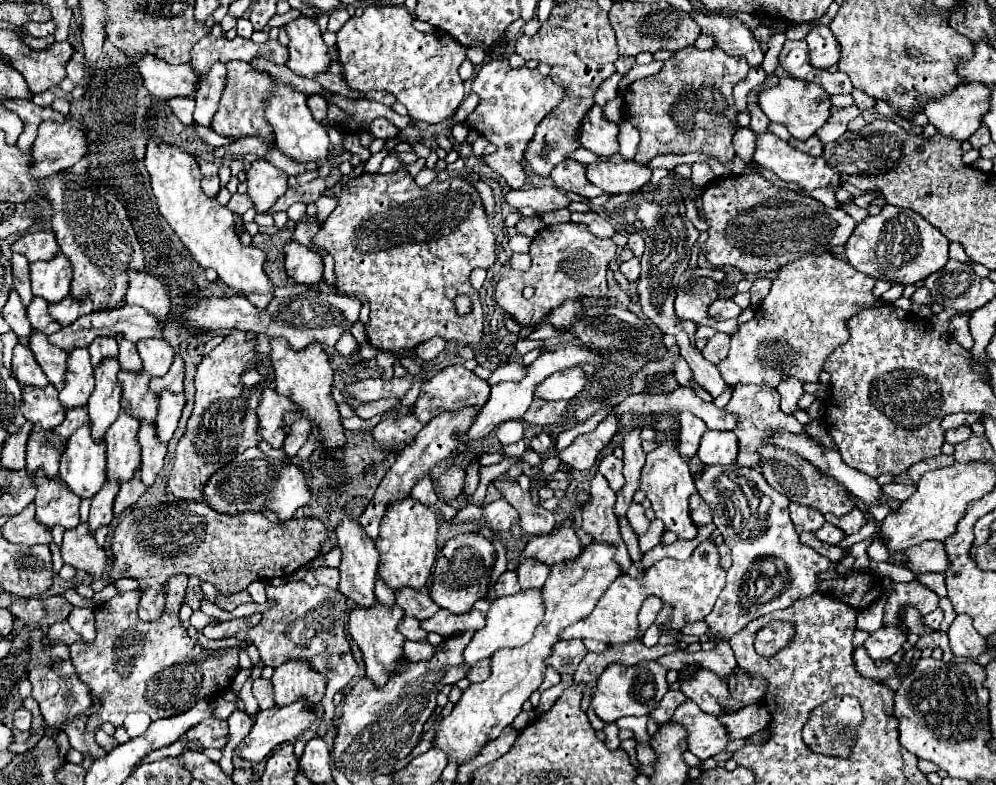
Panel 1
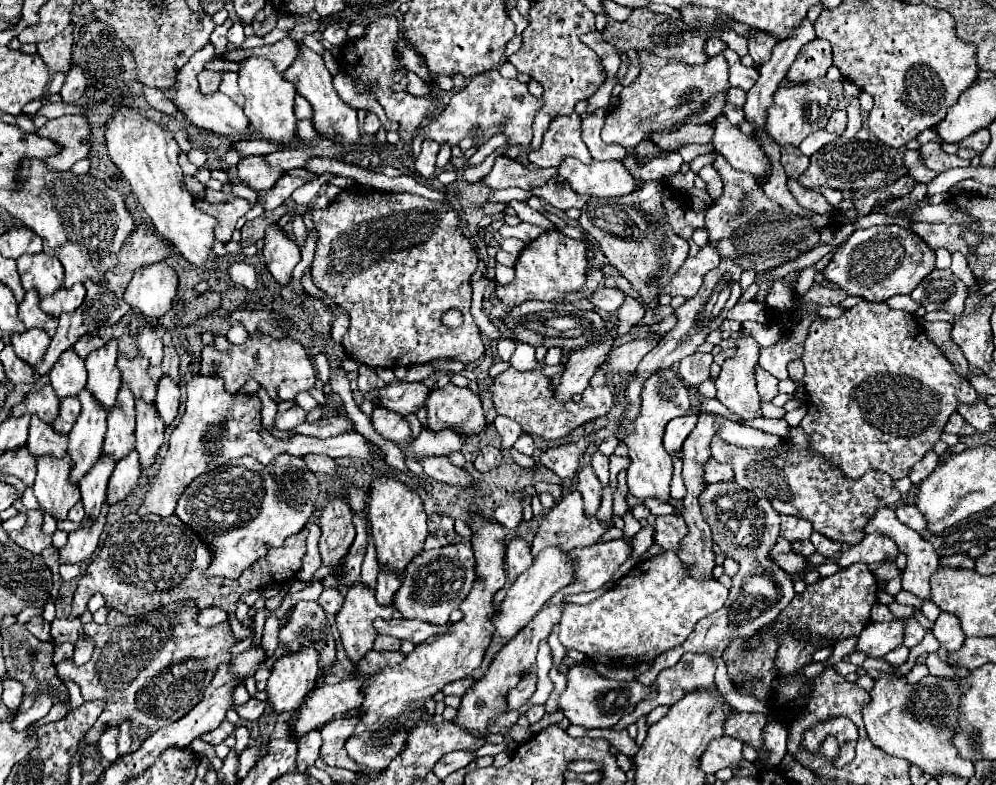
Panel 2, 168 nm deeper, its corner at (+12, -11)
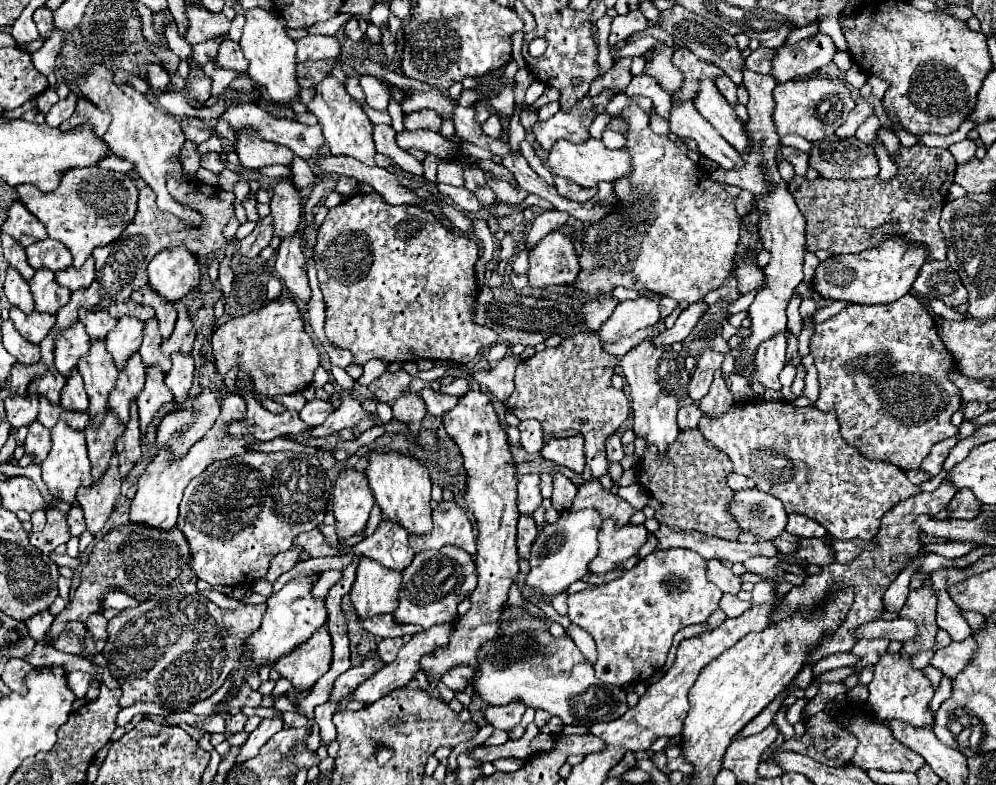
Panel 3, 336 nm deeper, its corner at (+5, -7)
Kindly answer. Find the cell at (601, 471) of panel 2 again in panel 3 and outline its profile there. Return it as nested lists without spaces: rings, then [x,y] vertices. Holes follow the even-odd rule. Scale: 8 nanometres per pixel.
[[[614,433],[606,439],[606,457],[608,457],[608,461],[620,461],[624,457],[622,443],[620,443],[620,433]]]

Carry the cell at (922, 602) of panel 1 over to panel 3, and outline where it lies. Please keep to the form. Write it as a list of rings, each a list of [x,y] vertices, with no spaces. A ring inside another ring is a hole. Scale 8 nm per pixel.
[[[882,637],[882,639],[860,639],[854,647],[852,647],[852,653],[860,657],[860,663],[856,667],[856,671],[864,669],[866,665],[874,665],[888,649],[890,645],[890,639]]]

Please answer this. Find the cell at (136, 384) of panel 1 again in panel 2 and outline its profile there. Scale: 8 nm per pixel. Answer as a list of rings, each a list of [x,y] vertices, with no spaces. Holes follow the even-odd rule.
[[[119,355],[117,367],[121,369],[123,383],[127,383],[131,387],[135,397],[141,397],[145,401],[155,401],[157,383],[149,377],[149,373],[147,373],[149,361],[143,355],[137,355],[137,357]]]

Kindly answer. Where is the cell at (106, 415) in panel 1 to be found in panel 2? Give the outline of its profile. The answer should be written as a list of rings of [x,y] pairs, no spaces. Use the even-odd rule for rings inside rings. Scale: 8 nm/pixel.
[[[109,341],[107,345],[103,345],[101,349],[97,349],[95,353],[89,353],[89,357],[85,359],[87,371],[89,371],[89,379],[87,379],[87,389],[95,395],[95,399],[107,409],[111,411],[111,407],[115,405],[115,397],[117,391],[121,387],[121,377],[119,377],[119,369],[117,369],[117,341]]]

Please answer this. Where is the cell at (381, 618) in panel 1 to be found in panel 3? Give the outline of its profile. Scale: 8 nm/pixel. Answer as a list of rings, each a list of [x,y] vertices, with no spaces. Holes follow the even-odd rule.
[[[362,557],[362,563],[358,563],[356,581],[350,591],[358,623],[368,617],[394,613],[398,607],[398,591],[400,573],[394,573],[392,569]]]

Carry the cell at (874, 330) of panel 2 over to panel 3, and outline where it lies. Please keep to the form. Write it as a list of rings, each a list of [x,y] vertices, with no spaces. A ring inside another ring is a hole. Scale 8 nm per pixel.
[[[904,295],[902,299],[898,299],[894,303],[888,303],[888,305],[856,305],[856,303],[848,305],[838,315],[834,315],[828,321],[816,325],[814,335],[812,335],[812,343],[810,343],[810,355],[814,357],[814,365],[818,369],[818,383],[820,383],[820,397],[814,403],[814,407],[818,411],[822,411],[822,413],[836,413],[836,419],[840,423],[840,435],[844,437],[844,441],[848,445],[852,445],[854,449],[858,449],[862,453],[862,457],[876,459],[876,461],[888,461],[888,463],[900,467],[902,471],[910,471],[910,469],[918,469],[920,467],[920,463],[930,453],[930,449],[932,449],[934,443],[956,435],[956,431],[954,431],[954,427],[950,423],[950,417],[962,407],[962,399],[960,399],[958,387],[950,381],[950,371],[956,369],[956,363],[954,363],[952,355],[948,353],[948,349],[942,345],[942,341],[938,337],[934,317],[928,315],[928,311],[922,307],[922,303],[914,295]],[[876,355],[880,355],[880,357],[884,357],[888,361],[886,369],[872,369],[870,371],[866,359],[876,357]]]

